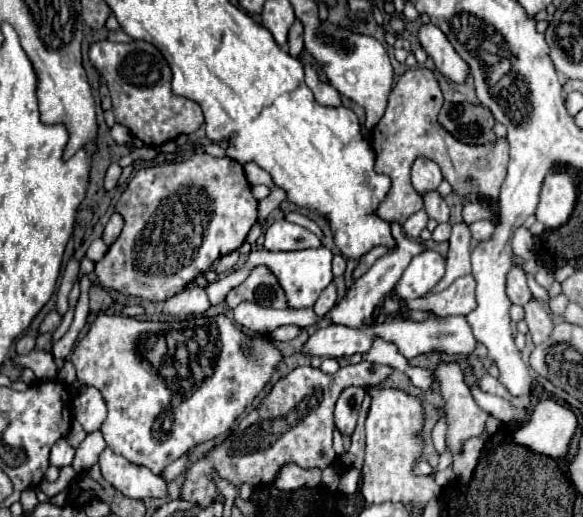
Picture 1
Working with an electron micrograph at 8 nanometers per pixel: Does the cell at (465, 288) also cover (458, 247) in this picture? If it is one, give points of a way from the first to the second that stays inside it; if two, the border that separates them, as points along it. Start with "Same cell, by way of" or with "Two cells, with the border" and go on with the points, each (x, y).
Two cells, with the border (430, 294), (444, 291), (455, 279), (463, 275), (472, 274)

